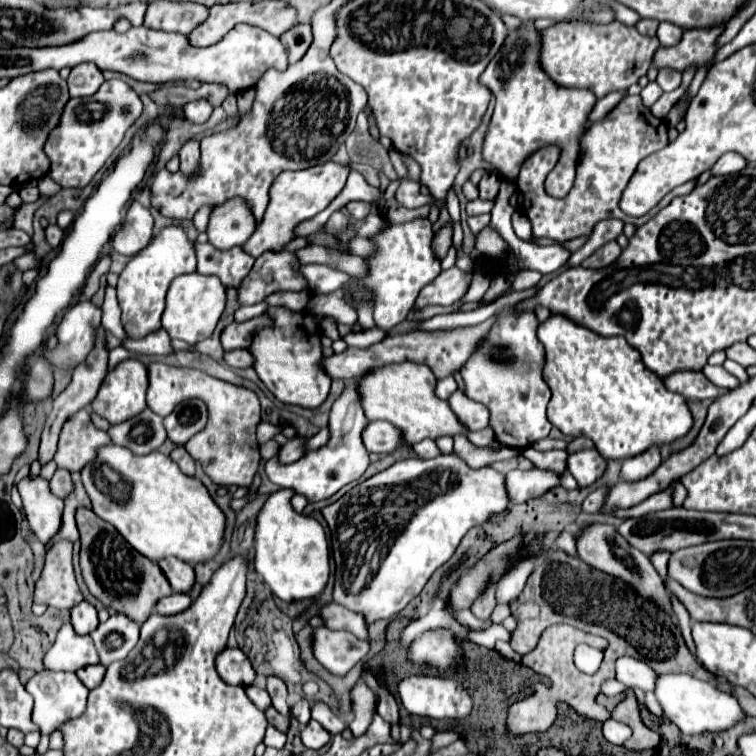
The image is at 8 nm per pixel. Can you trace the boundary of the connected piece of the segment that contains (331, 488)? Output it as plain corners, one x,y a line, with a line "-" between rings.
351,379
351,383
345,387
341,397
333,403
331,417
329,417
329,429
331,429
331,439
325,447
307,453
303,459
291,463
291,465
281,465
277,455
265,463
265,473
271,483
279,487
289,487
295,489
295,493
305,495
309,501
323,501
335,495
341,487
345,487
351,481
357,481
367,465
369,465
369,453
363,447
361,441
361,431
367,427
367,417
359,405
359,393
357,393
357,379

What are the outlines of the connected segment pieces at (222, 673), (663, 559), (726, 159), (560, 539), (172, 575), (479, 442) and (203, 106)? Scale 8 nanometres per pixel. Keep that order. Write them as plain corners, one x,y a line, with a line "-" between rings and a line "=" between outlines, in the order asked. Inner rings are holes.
225,647
217,659
215,659
215,669
219,673
219,677
229,683
229,685
239,685
239,687
247,687
253,683
255,679
255,669
251,665
251,661
247,659
247,655
241,649
231,649
=
665,551
651,555
651,563
653,563
653,567
657,569
657,573
661,575
663,581
667,581
667,561
669,561
669,553
665,553
=
725,153
711,169
711,177
715,175
731,175
731,173
739,173
743,167
747,165
747,161
741,155
735,153
=
561,531
561,533
557,535
557,539
555,539
555,545
557,545
559,549
563,549
565,553
575,555
575,537
573,537
573,533
=
167,557
167,559
157,559
155,561
163,575
167,575
167,581
171,583
171,589
177,593
189,593
189,589
195,583
195,573
189,563
183,563
181,559
=
487,427
487,429
481,429
481,431
469,431
467,435
465,435
467,439
469,439
469,443
473,443
475,447
485,447
485,445
489,445
495,437
493,437
493,431
=
199,99
199,101
191,101
185,105
185,117
191,121
191,123
205,123
211,113
213,113
213,107
209,101
205,99

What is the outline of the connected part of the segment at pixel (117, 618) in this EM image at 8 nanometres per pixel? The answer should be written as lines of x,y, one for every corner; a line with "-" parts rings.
115,613
95,631
91,631
91,639
95,641
101,665
109,667
113,661
125,659
127,653
137,645
139,623
127,619
123,613

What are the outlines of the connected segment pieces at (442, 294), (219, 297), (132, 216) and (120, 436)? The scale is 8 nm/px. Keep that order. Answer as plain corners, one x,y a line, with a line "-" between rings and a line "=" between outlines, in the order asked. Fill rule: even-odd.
451,267
447,271
441,271
435,277
435,281
431,281
421,291
415,307
453,305
467,293
471,281
473,281
473,273
465,273
459,267
=
197,271
185,273
185,275
175,277
167,291
167,307
165,307
161,323
171,335
171,339
181,339
189,345
195,345
213,333
213,329
217,327
225,311
225,303
227,303
227,295
219,277
199,275
=
133,201
131,211
127,213
127,221
123,223
123,231
115,233
113,249
121,255
133,257
147,247
151,237
153,237
153,217
147,207
=
145,409
119,425
111,425
107,433
115,445
127,447
135,455
147,455
167,439
163,419
151,409

